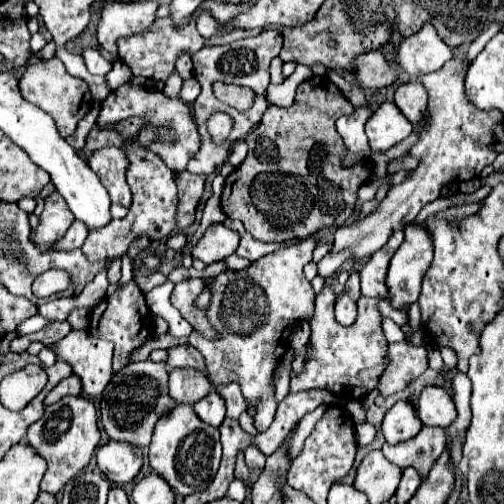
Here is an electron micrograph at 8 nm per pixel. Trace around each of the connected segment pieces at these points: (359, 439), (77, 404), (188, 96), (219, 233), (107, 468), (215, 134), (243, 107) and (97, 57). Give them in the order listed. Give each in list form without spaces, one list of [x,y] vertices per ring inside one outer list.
[[[356,423],[354,425],[354,433],[356,433],[356,443],[360,447],[368,445],[374,441],[374,435],[376,435],[376,429],[370,425],[370,423]]]
[[[84,395],[62,397],[58,403],[44,409],[44,417],[40,417],[40,421],[28,427],[26,439],[48,463],[48,471],[42,479],[40,489],[58,495],[58,491],[62,491],[64,485],[90,463],[92,453],[100,443],[96,405],[90,397]]]
[[[192,77],[188,81],[184,81],[184,87],[182,87],[182,93],[180,93],[180,99],[184,99],[186,103],[192,103],[196,97],[200,95],[200,83]]]
[[[214,223],[206,229],[202,239],[194,245],[192,257],[198,257],[206,265],[210,265],[214,261],[222,261],[222,259],[230,257],[232,253],[236,253],[238,243],[240,243],[238,231],[228,229],[222,223]]]
[[[110,439],[98,449],[96,459],[102,473],[118,485],[132,481],[142,469],[142,449],[124,441],[120,443]]]
[[[223,112],[212,113],[212,117],[208,117],[206,127],[214,143],[222,145],[232,131],[232,117]]]
[[[216,81],[216,85],[212,85],[212,89],[220,101],[228,103],[230,107],[236,107],[238,111],[248,111],[254,103],[254,93],[247,87]]]
[[[86,49],[86,51],[82,51],[82,59],[84,59],[86,69],[88,69],[92,75],[106,75],[106,73],[112,69],[112,63],[108,63],[108,61],[98,53],[98,49]]]

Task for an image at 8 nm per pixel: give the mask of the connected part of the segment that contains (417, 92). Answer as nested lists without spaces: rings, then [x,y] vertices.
[[[408,81],[396,89],[394,103],[410,123],[418,123],[418,119],[424,117],[428,93],[418,81]]]

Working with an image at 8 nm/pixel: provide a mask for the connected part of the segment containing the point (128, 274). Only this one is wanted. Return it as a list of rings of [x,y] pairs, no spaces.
[[[127,255],[122,256],[121,275],[118,289],[133,279],[132,261]]]

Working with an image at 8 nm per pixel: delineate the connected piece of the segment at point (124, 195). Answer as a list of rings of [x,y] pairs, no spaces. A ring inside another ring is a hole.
[[[104,147],[104,149],[92,151],[92,155],[88,157],[88,165],[100,177],[112,203],[120,203],[124,207],[128,207],[132,203],[132,193],[130,193],[130,187],[128,187],[126,175],[124,175],[128,161],[126,161],[122,149]]]

